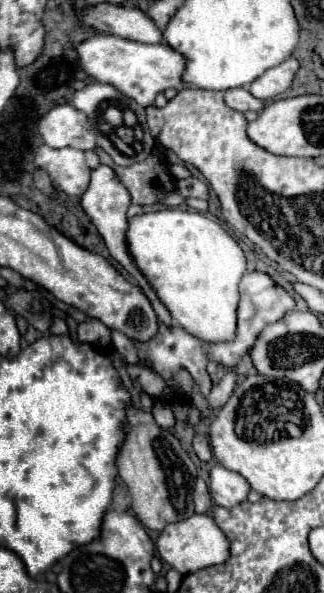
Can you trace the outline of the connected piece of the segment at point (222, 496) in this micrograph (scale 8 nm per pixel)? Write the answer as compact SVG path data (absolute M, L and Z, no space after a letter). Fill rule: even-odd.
M216 464L210 470L208 490L210 490L210 496L212 496L214 504L224 506L224 508L232 508L232 506L246 500L250 486L240 474L230 472L224 466Z

